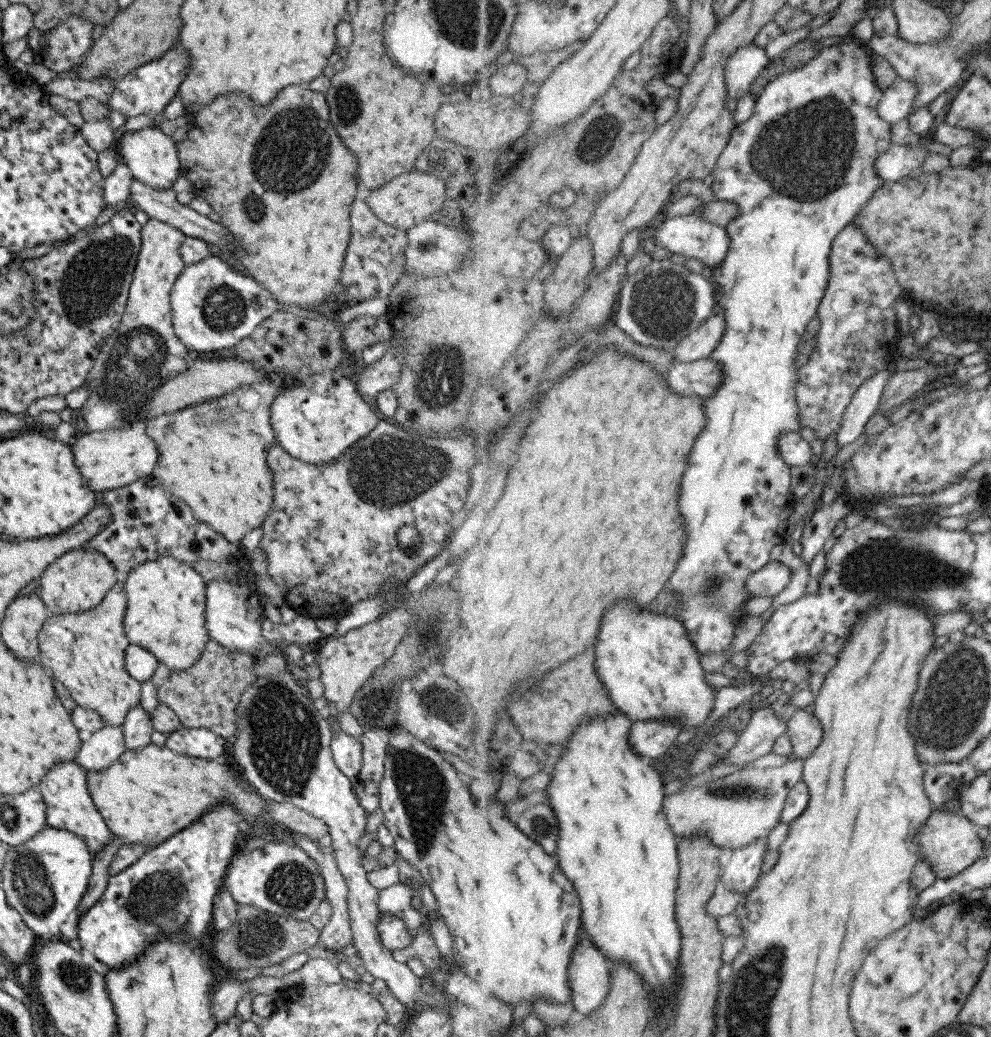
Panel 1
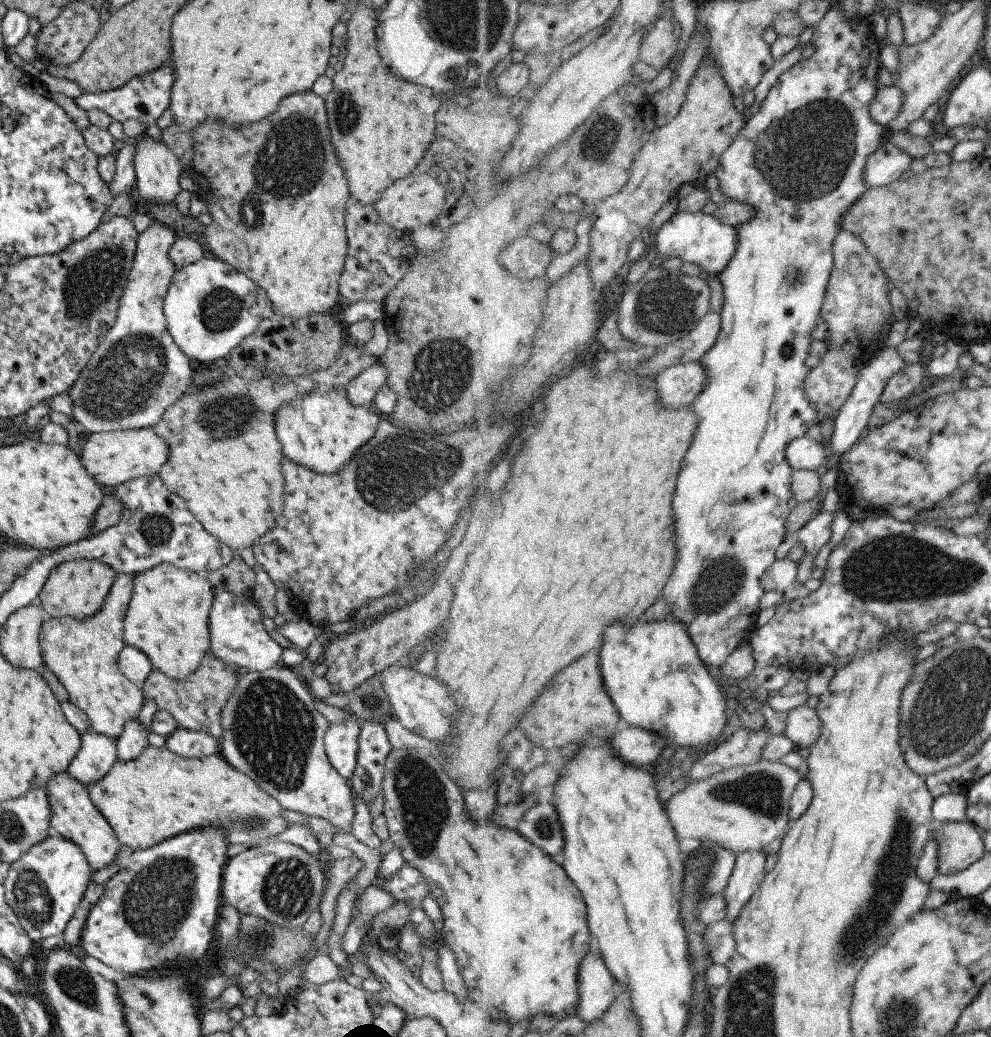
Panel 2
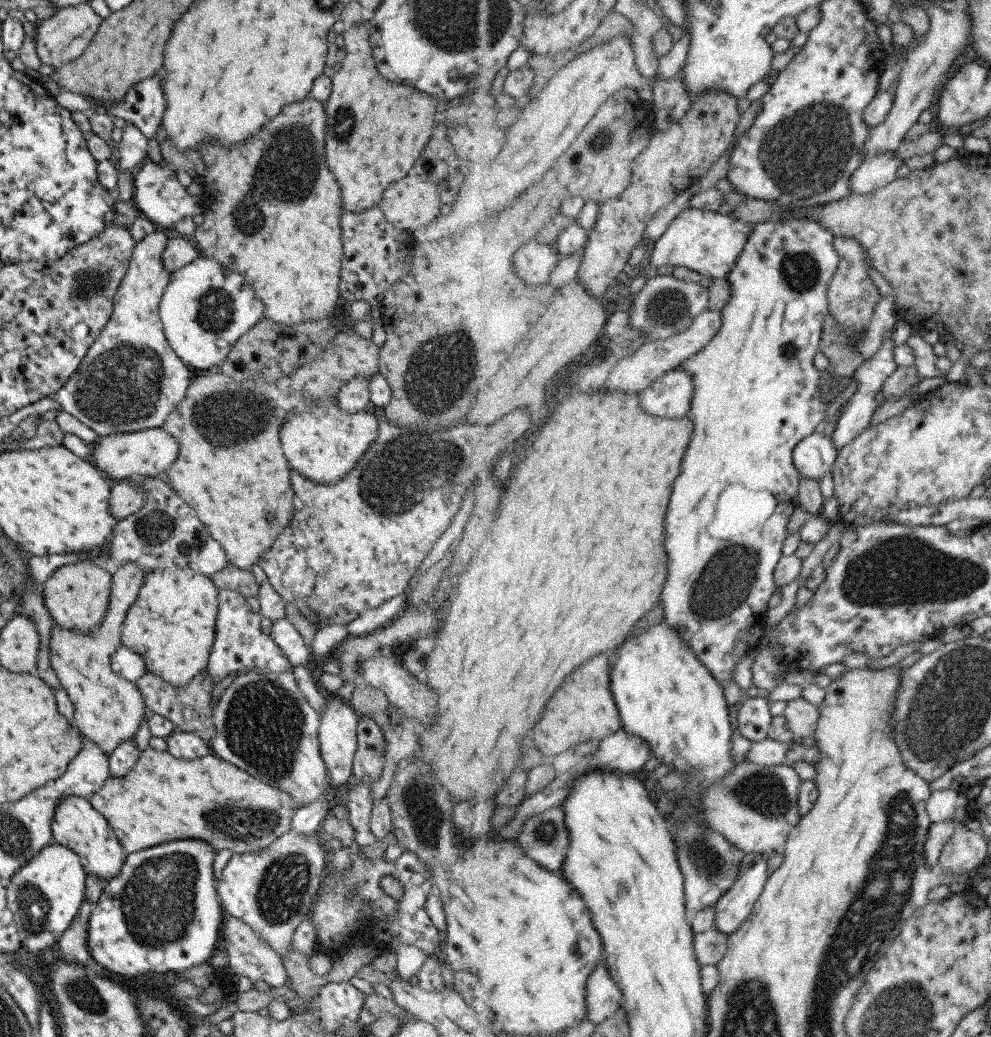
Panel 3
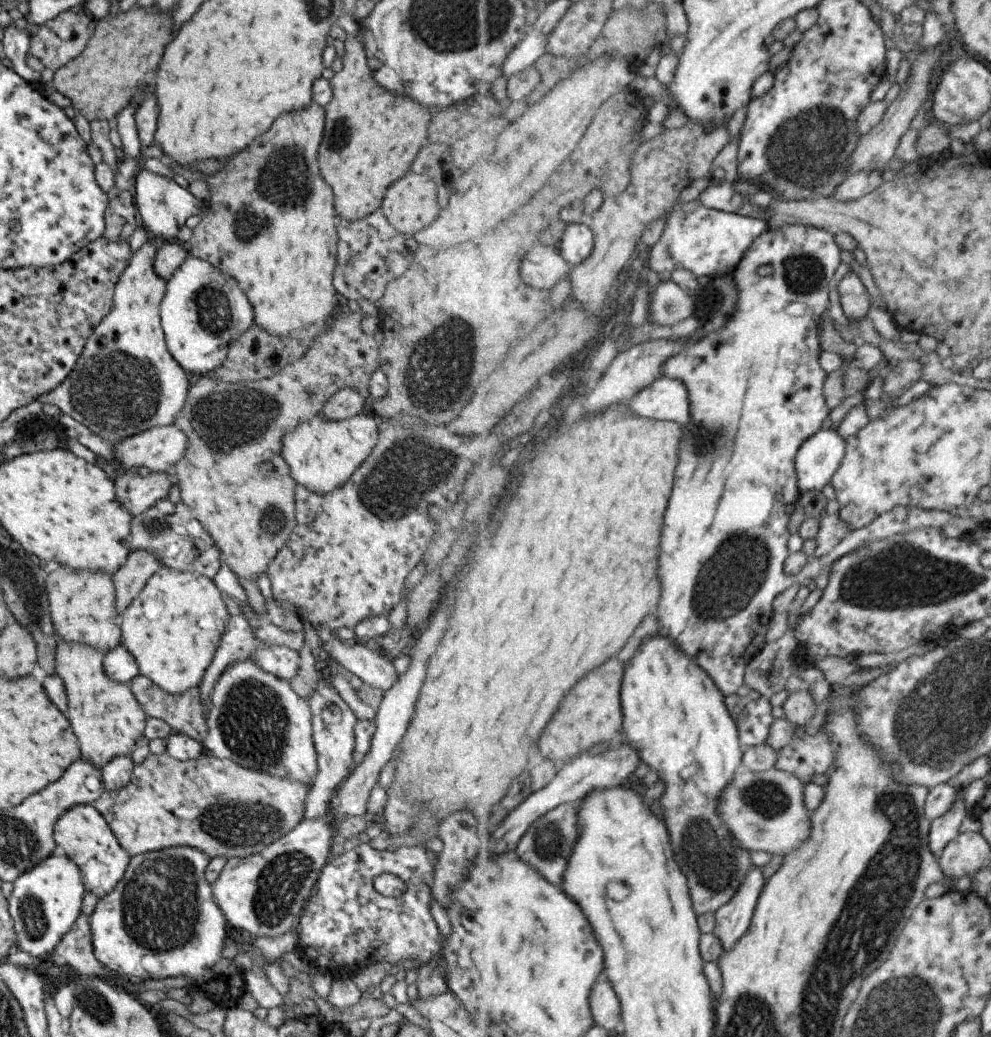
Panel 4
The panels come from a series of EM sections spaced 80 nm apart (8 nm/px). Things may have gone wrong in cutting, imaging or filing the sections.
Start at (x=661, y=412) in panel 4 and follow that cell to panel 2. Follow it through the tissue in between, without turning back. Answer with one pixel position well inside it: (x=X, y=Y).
(x=680, y=387)

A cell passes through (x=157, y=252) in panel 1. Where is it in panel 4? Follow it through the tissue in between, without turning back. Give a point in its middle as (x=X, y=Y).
(x=125, y=381)

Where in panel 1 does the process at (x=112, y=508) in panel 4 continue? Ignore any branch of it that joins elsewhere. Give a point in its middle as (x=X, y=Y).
(x=26, y=487)

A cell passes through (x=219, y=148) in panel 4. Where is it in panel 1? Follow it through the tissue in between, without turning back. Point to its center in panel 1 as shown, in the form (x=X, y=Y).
(x=270, y=22)

